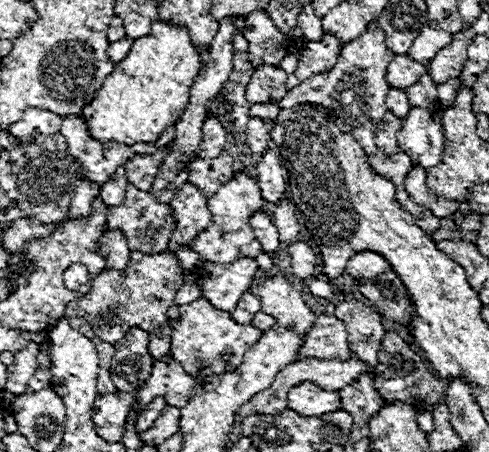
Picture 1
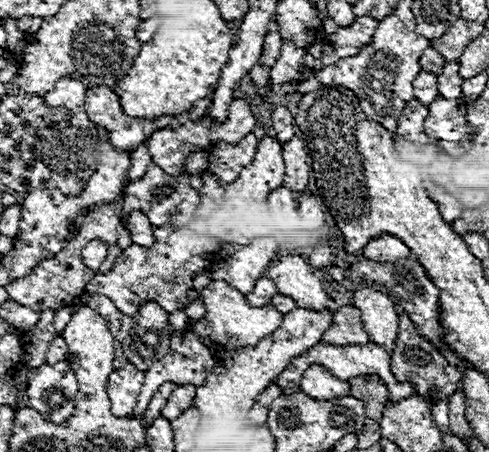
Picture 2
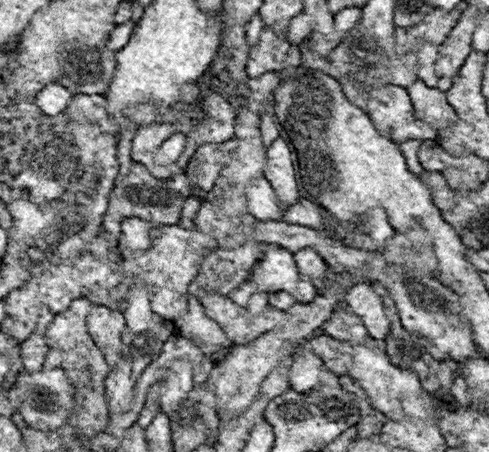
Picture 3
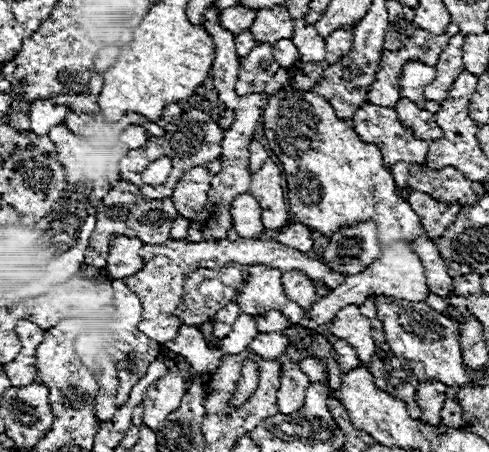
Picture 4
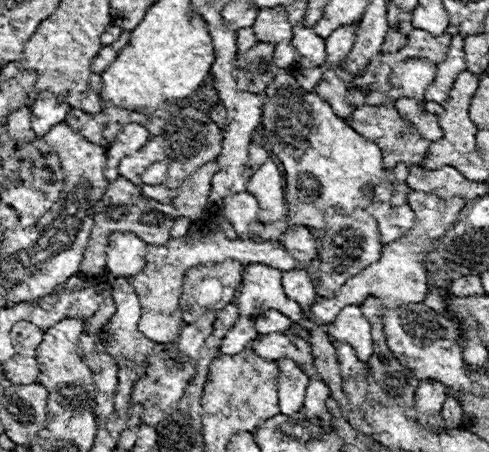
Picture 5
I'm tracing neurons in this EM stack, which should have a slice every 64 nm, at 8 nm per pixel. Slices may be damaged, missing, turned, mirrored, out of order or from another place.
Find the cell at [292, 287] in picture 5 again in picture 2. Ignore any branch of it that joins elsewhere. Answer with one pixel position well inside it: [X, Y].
[322, 256]

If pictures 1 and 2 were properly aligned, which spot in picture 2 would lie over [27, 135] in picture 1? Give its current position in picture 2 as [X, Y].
[54, 108]

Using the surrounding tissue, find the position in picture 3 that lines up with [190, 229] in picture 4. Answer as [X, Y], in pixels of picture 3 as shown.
[201, 209]

